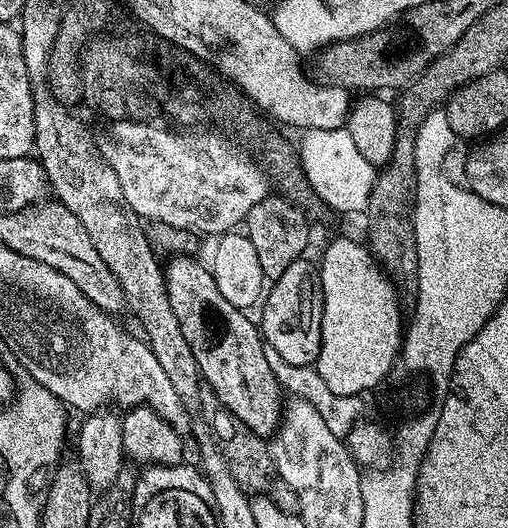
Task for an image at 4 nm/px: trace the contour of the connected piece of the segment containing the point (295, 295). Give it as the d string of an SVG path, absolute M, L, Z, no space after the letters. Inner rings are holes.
M306 260L288 264L284 276L273 279L261 303L260 331L265 345L276 348L288 364L314 366L320 352L320 320L322 319L322 292L314 277L315 267Z

